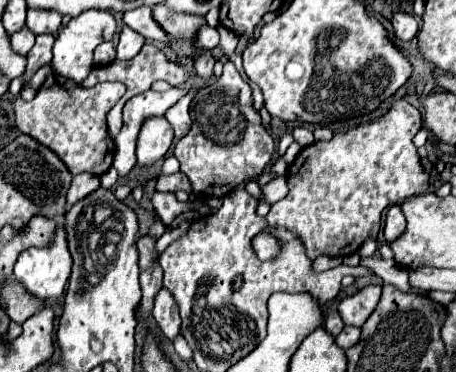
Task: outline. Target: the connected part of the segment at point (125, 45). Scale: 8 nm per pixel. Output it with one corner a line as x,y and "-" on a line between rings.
124,27
120,31
120,43
116,47
116,53
118,53
118,59
132,59
144,45
144,37
136,31
132,31
130,27

